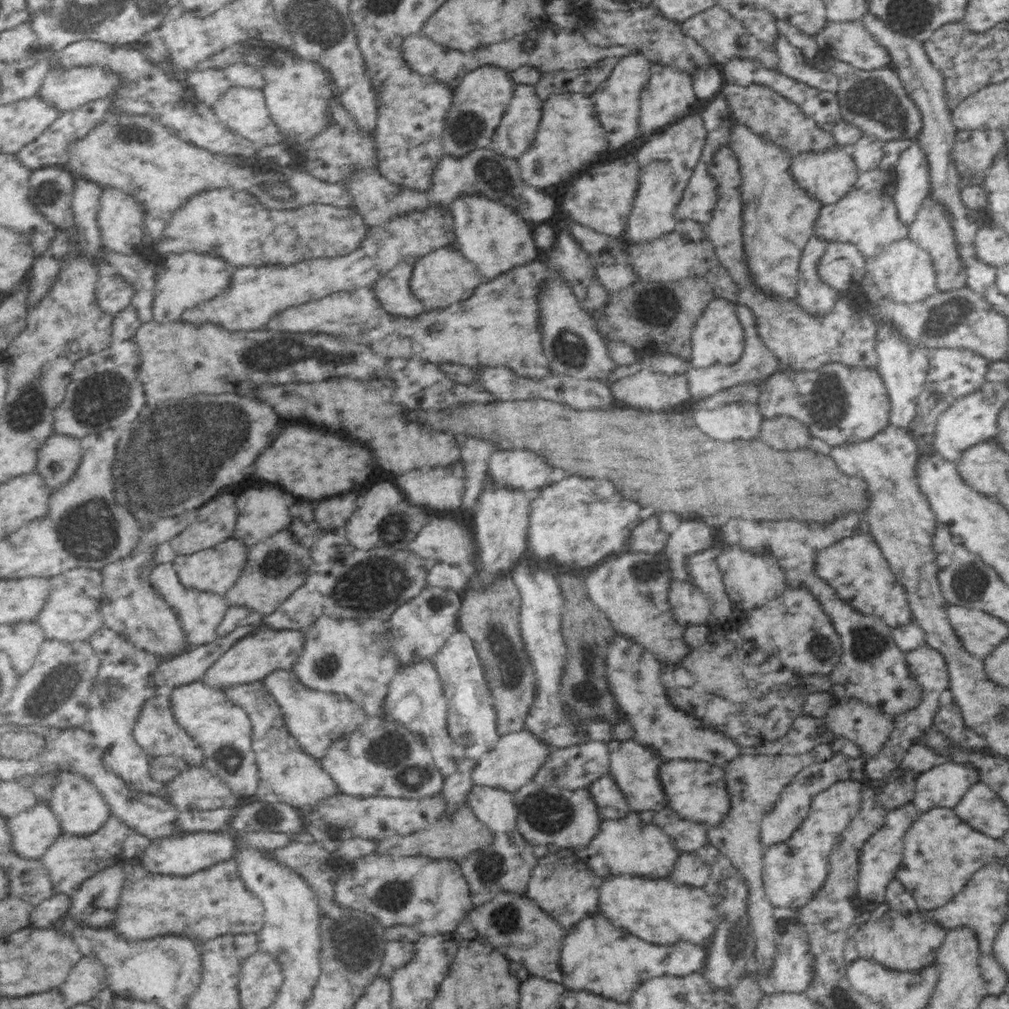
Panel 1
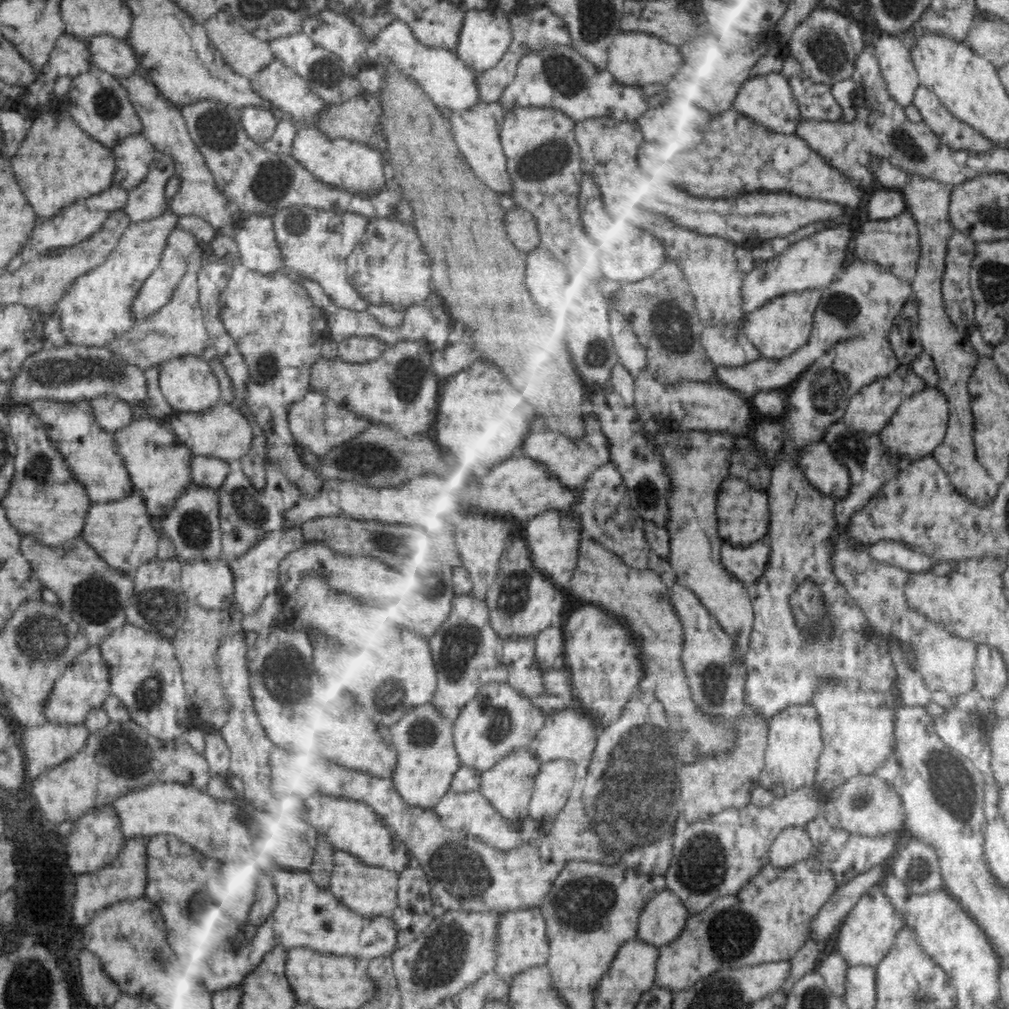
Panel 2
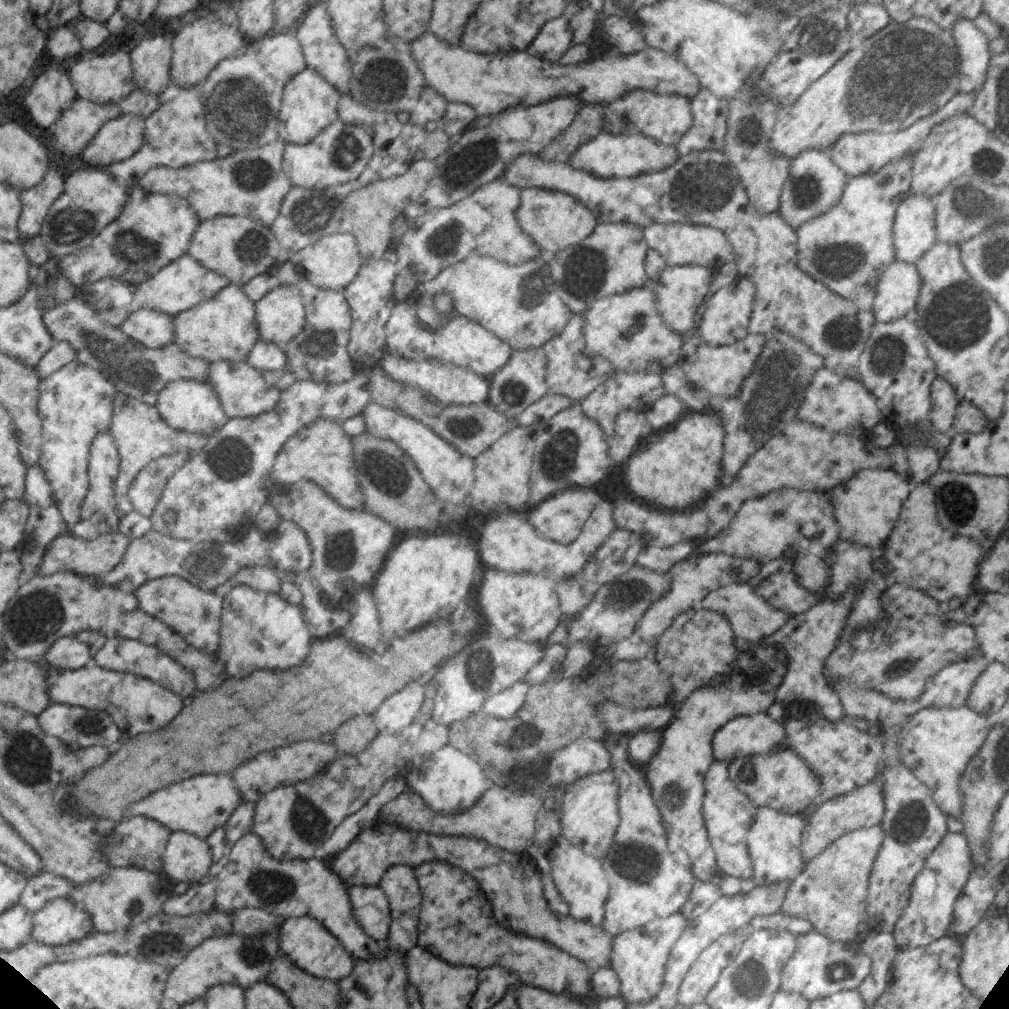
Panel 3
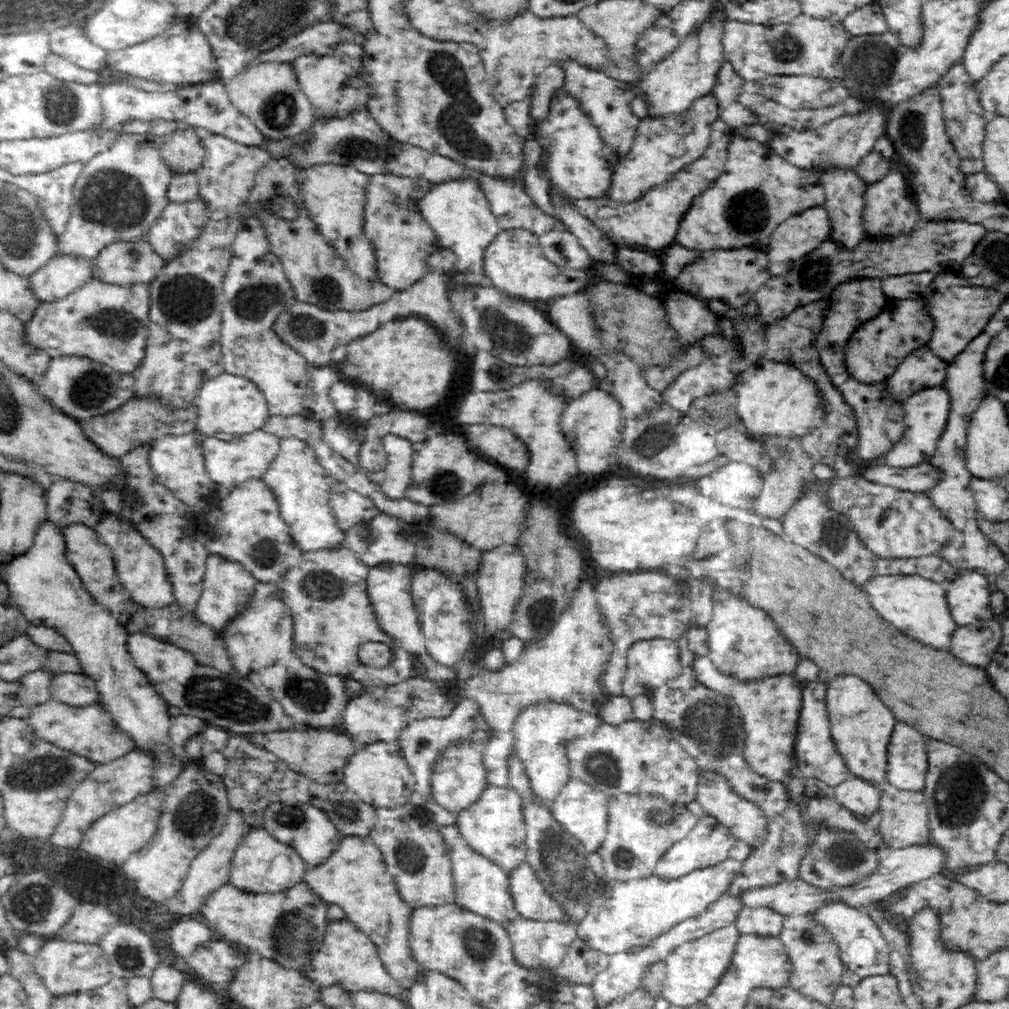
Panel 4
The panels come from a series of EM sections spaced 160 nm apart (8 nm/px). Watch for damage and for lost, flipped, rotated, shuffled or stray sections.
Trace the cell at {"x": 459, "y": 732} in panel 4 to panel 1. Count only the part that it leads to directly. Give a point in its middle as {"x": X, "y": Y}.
{"x": 578, "y": 765}

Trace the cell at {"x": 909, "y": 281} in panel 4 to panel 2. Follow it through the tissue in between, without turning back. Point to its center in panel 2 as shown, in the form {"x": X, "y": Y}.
{"x": 816, "y": 102}

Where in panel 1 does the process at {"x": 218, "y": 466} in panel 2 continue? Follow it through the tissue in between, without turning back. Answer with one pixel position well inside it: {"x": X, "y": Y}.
{"x": 609, "y": 801}

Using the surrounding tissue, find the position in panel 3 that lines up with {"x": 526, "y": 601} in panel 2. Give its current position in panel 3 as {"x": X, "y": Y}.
{"x": 584, "y": 438}

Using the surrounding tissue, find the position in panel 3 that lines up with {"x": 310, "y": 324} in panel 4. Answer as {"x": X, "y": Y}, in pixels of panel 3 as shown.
{"x": 757, "y": 428}

